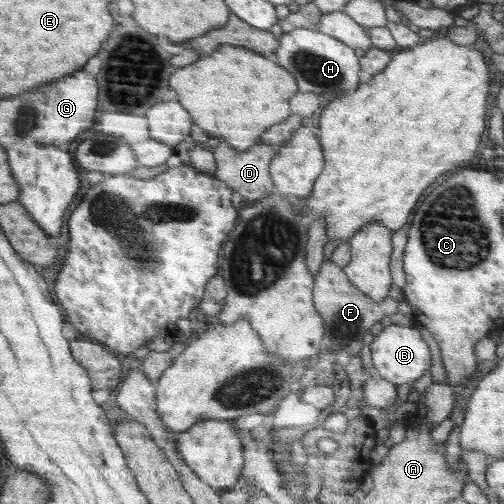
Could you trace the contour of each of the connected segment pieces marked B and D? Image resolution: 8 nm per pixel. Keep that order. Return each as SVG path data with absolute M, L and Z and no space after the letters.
M392 324L384 328L368 345L371 350L375 375L397 385L412 385L432 366L432 355L428 350L428 344L415 328Z
M224 140L215 149L218 163L218 172L215 175L227 182L232 189L240 194L245 203L251 203L276 194L274 179L270 175L271 161L278 151L275 147L260 142L244 152L237 151L230 142Z

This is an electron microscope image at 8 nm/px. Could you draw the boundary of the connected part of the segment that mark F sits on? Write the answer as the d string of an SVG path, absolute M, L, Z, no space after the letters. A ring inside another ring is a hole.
M331 259L323 262L319 272L315 275L314 300L326 328L323 351L331 353L332 356L341 350L346 350L351 357L360 356L360 350L364 345L362 337L366 332L380 323L384 316L399 312L396 300L389 297L384 298L382 302L375 302L366 294L359 292L356 286L348 281L342 268Z

